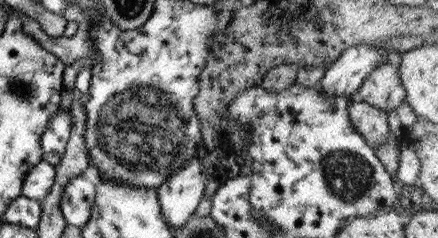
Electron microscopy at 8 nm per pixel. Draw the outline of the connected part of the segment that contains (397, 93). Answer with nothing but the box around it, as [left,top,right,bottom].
[356,62,406,113]

